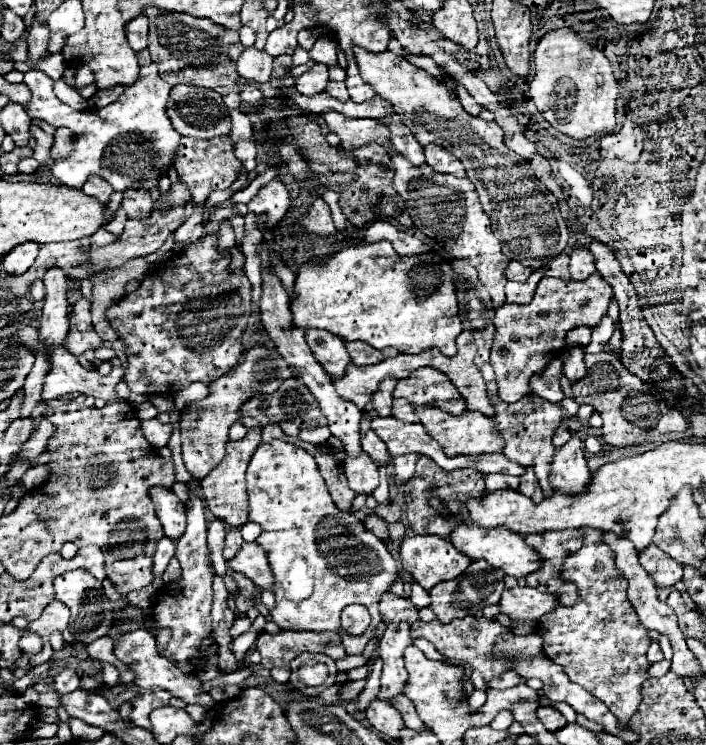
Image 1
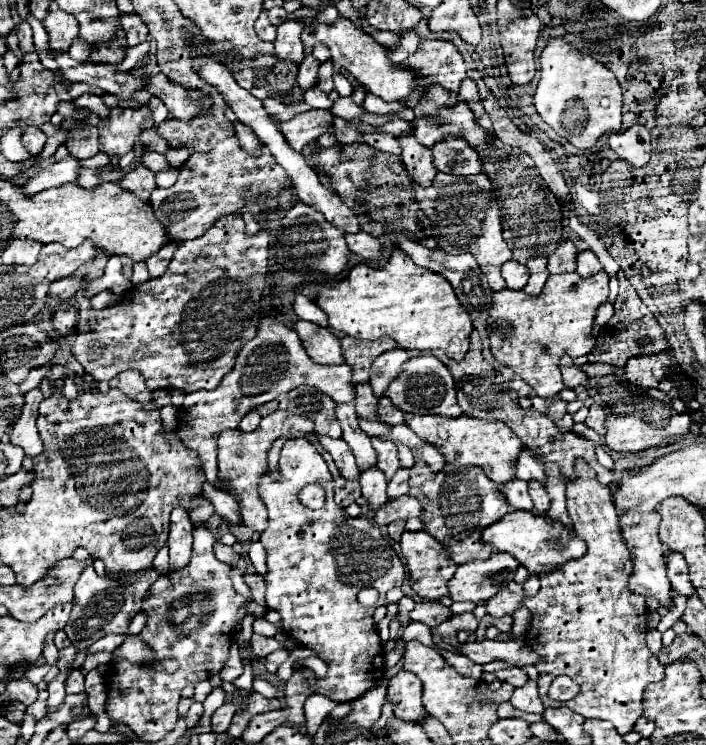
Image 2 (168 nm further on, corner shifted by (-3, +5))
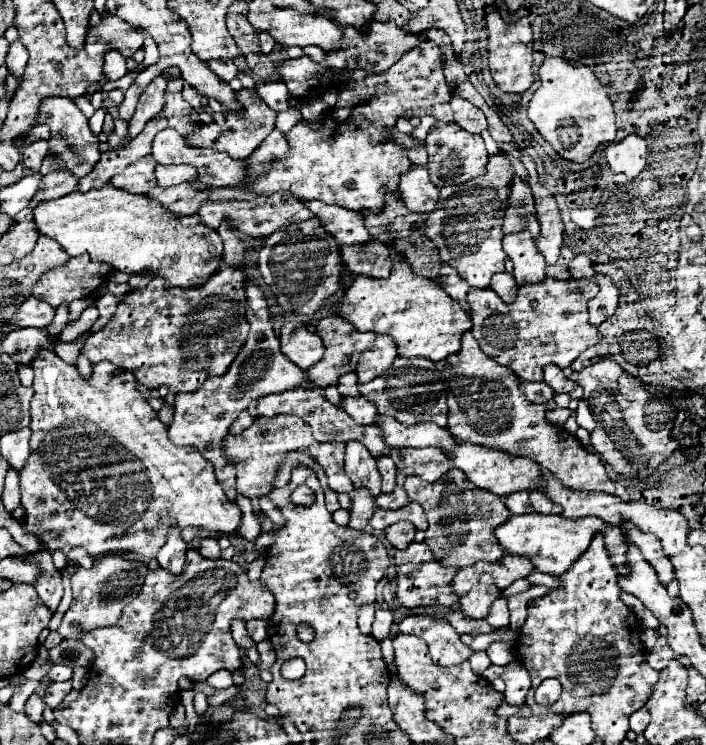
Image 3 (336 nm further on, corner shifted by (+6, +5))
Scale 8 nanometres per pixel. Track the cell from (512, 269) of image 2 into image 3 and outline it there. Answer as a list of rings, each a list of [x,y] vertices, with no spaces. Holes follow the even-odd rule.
[[[497,273],[493,279],[491,279],[491,285],[489,285],[499,297],[503,303],[513,303],[515,301],[515,295],[517,295],[517,283],[513,279],[513,275],[509,273]]]

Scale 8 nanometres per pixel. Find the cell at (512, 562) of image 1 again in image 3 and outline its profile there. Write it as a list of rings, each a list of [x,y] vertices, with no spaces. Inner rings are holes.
[[[511,515],[511,519],[495,529],[495,537],[499,539],[501,547],[511,555],[523,555],[531,559],[535,569],[549,573],[549,575],[563,575],[591,545],[595,535],[603,535],[605,547],[611,555],[613,565],[619,569],[619,575],[629,573],[627,567],[627,545],[629,539],[625,537],[621,527],[615,527],[607,521],[599,521],[599,517],[579,517],[567,519],[563,515]]]

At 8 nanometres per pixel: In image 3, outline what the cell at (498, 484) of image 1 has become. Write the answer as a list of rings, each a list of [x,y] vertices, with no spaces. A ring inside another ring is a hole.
[[[521,491],[521,493],[511,493],[509,497],[505,497],[505,505],[513,515],[525,515],[525,513],[533,513],[531,503],[529,503],[529,493]]]

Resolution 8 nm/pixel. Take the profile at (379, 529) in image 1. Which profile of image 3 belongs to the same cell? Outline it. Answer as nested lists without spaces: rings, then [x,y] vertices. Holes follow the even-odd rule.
[[[399,521],[399,523],[395,523],[395,525],[391,525],[391,527],[385,529],[385,537],[387,537],[387,541],[389,541],[395,549],[405,549],[407,545],[413,543],[415,531],[417,531],[417,529],[415,529],[413,523],[409,523],[409,521]]]

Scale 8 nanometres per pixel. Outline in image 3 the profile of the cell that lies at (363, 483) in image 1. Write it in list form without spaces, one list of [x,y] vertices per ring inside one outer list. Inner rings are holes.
[[[355,489],[349,527],[351,529],[363,529],[367,525],[367,521],[371,519],[371,515],[373,515],[373,507],[375,507],[375,501],[369,495],[369,491],[367,489]]]

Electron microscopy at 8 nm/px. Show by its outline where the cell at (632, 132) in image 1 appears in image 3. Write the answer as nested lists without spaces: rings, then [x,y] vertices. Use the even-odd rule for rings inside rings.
[[[627,135],[619,143],[611,143],[605,149],[607,163],[613,173],[623,173],[629,179],[635,179],[647,165],[647,143],[639,135]]]

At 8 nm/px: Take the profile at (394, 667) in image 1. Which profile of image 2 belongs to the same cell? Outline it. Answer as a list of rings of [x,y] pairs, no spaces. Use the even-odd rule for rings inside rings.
[[[404,669],[388,679],[388,699],[394,707],[394,715],[404,721],[418,723],[426,711],[422,707],[422,681]]]

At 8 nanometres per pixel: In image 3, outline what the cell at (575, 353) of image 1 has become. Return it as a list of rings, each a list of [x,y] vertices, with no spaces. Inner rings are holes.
[[[549,365],[545,371],[547,371],[547,383],[553,387],[555,393],[571,393],[575,389],[575,383],[567,379],[559,367]]]

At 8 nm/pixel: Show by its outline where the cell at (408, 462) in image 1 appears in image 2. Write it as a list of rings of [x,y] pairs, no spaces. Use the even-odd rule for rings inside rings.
[[[400,467],[396,471],[396,475],[388,481],[388,497],[396,499],[400,495],[406,495],[408,493],[408,477],[410,477],[410,471],[406,467]]]

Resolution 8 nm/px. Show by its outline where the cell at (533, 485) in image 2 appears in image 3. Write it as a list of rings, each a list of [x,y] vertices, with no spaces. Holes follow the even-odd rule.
[[[533,491],[531,493],[531,505],[541,515],[561,515],[563,513],[559,509],[559,505],[555,505],[545,493],[539,493],[539,491]]]

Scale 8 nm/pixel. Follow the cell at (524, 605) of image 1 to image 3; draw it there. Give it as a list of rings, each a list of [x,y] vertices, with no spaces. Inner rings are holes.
[[[473,585],[473,589],[459,599],[459,611],[471,619],[485,619],[491,603],[501,597],[495,585]]]

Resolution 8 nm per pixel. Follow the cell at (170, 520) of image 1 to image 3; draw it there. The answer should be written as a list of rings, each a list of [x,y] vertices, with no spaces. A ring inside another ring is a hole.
[[[171,527],[167,535],[167,543],[157,553],[159,565],[169,573],[179,575],[185,565],[185,553],[187,553],[187,543],[181,539],[179,527]]]

